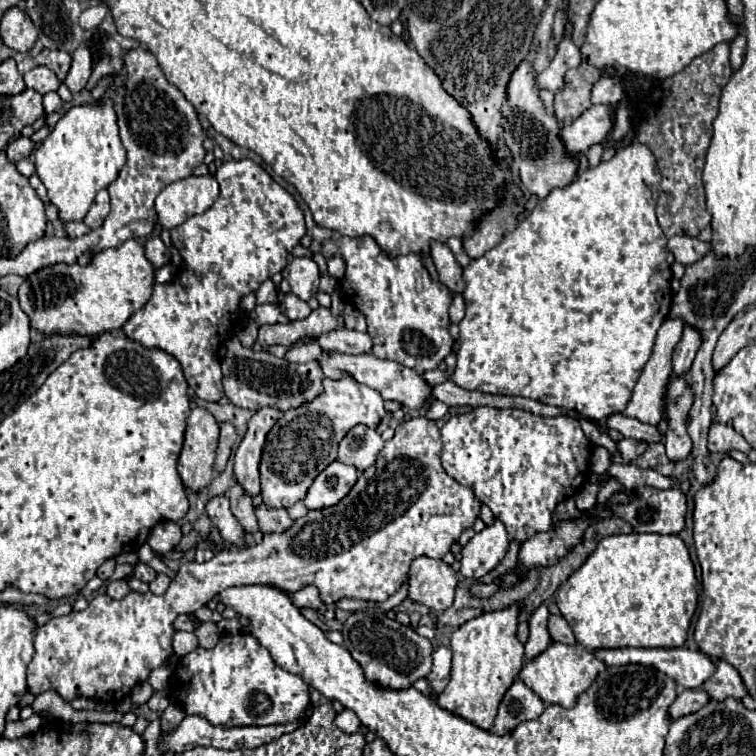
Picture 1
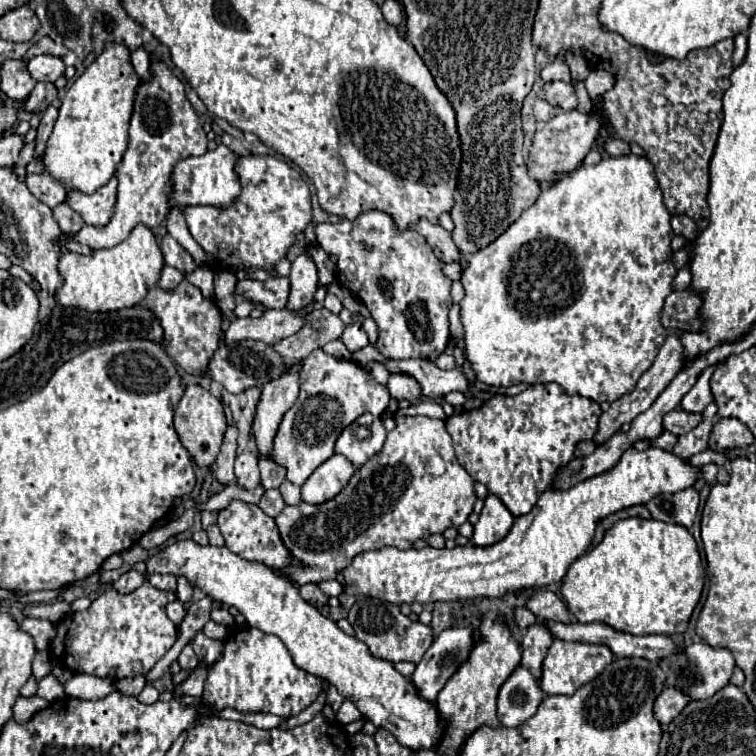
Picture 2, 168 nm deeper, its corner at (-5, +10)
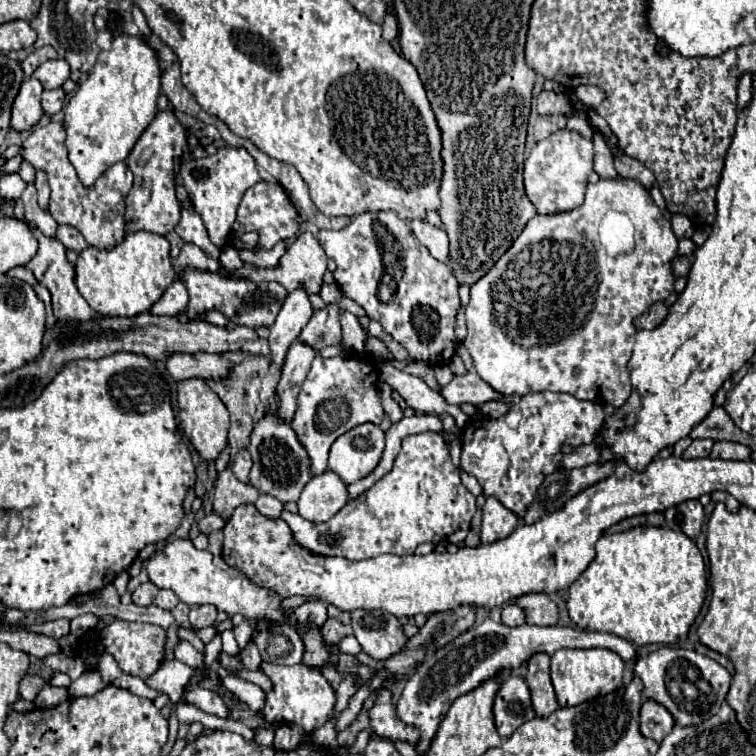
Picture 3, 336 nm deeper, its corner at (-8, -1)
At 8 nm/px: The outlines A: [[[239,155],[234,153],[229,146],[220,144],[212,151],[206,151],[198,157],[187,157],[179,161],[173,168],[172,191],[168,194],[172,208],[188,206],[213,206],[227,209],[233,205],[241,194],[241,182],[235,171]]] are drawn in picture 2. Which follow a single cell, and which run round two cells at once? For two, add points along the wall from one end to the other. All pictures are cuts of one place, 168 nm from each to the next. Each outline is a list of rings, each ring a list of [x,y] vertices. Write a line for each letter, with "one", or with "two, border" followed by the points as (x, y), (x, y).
A: one

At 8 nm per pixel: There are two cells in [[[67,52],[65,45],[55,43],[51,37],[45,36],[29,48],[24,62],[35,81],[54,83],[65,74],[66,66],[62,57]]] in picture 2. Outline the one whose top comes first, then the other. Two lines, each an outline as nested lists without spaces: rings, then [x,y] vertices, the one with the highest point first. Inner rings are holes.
[[[45,36],[39,39],[37,43],[31,46],[24,56],[24,62],[29,62],[30,59],[37,55],[49,54],[51,56],[63,57],[68,52],[67,47],[62,44],[55,43],[51,37]]]
[[[49,54],[37,55],[26,64],[31,77],[38,82],[54,83],[64,76],[66,69],[61,57]]]

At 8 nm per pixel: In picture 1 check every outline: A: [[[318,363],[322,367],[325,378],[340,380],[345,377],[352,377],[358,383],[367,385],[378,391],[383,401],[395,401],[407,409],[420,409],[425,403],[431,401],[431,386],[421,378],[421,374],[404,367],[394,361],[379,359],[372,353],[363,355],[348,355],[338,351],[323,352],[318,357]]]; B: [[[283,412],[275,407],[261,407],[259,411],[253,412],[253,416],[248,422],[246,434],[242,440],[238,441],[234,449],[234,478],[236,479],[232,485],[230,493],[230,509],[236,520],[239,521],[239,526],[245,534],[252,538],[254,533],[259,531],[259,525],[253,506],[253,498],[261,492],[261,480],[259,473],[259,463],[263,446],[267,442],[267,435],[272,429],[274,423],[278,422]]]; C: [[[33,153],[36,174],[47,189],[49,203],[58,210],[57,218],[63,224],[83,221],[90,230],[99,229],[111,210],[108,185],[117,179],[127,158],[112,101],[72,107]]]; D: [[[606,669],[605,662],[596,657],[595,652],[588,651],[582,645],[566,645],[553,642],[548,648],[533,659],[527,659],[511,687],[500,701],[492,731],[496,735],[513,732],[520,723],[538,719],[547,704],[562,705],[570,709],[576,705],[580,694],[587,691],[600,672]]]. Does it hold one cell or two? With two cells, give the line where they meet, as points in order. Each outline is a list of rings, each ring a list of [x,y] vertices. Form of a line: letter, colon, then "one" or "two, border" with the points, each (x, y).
A: one
B: two, border (235, 482), (242, 490), (252, 498)
C: two, border (106, 188), (102, 188), (94, 196), (83, 220)
D: two, border (518, 678), (532, 690), (546, 704)

